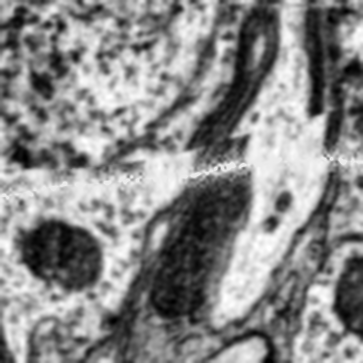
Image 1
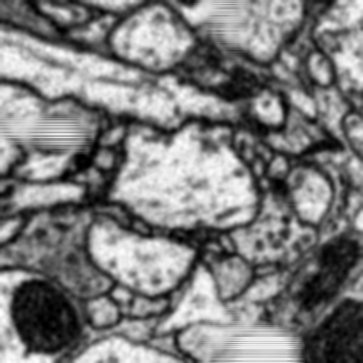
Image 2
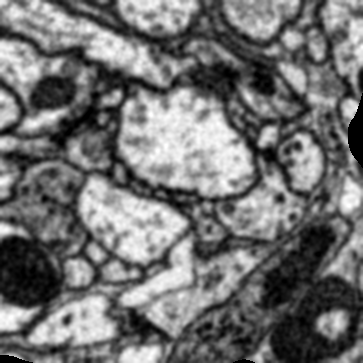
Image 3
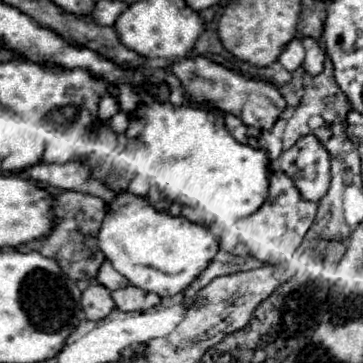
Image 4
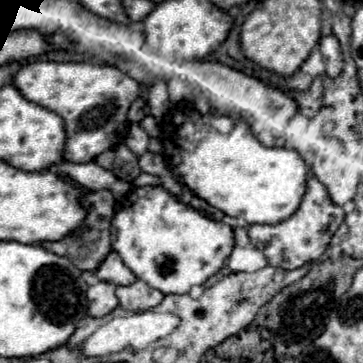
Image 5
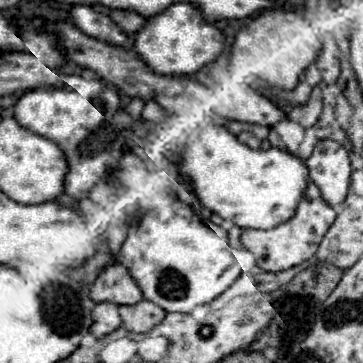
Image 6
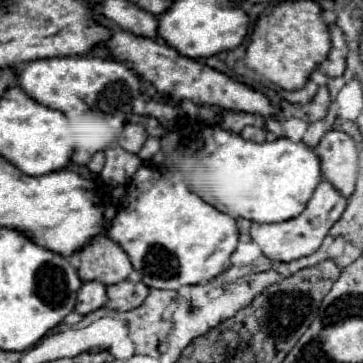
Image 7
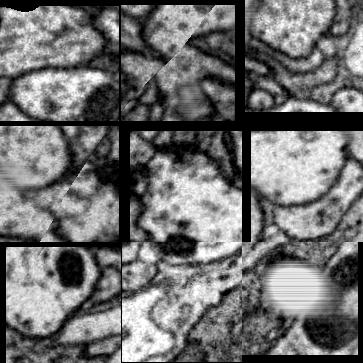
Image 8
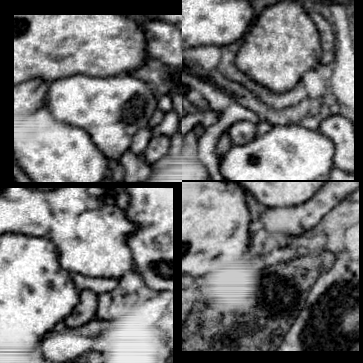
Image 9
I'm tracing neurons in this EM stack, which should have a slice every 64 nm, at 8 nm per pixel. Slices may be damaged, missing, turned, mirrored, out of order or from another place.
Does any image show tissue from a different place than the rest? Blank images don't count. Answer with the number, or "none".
1

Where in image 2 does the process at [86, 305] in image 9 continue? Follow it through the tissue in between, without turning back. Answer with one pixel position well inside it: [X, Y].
[102, 311]

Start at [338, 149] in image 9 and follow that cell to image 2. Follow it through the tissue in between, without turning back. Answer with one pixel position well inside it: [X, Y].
[310, 190]

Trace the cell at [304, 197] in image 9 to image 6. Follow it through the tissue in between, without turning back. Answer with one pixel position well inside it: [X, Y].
[257, 189]

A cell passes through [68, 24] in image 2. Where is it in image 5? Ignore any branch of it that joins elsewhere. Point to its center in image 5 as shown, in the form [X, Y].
[102, 3]

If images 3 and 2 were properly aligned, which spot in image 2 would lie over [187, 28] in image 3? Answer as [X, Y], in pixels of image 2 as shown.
[188, 59]

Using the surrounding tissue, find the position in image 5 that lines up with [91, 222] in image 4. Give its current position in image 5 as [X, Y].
[102, 219]

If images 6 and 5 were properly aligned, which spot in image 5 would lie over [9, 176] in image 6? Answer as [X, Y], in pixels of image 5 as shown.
[15, 147]

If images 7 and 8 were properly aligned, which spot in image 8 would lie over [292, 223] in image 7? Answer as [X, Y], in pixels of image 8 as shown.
[312, 205]

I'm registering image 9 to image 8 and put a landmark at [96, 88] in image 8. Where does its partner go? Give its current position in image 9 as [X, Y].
[125, 96]

